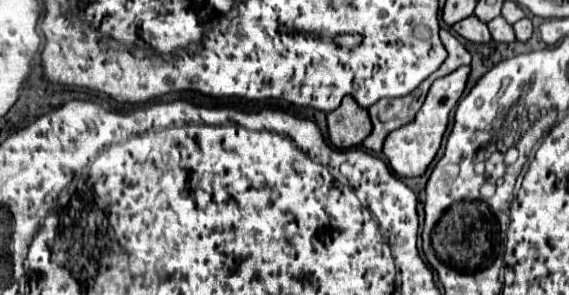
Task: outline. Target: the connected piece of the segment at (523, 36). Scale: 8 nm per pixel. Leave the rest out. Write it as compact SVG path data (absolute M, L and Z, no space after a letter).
M523 18L523 20L513 24L513 30L515 30L515 38L519 42L527 42L531 38L531 34L533 34L533 24L531 24L529 18Z

